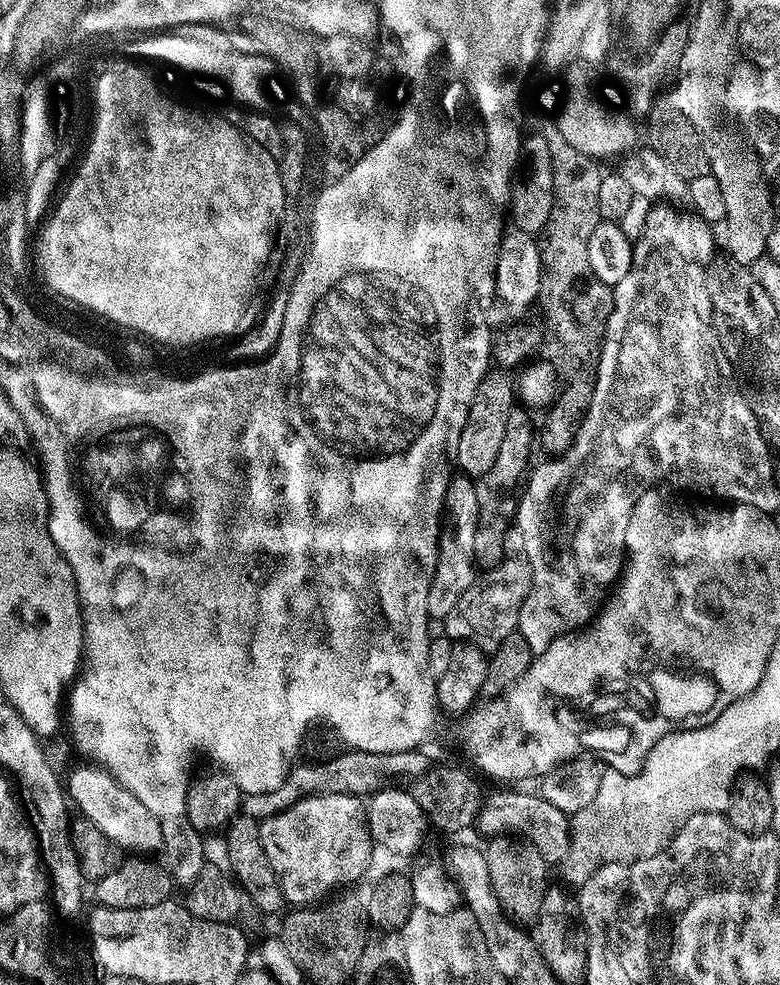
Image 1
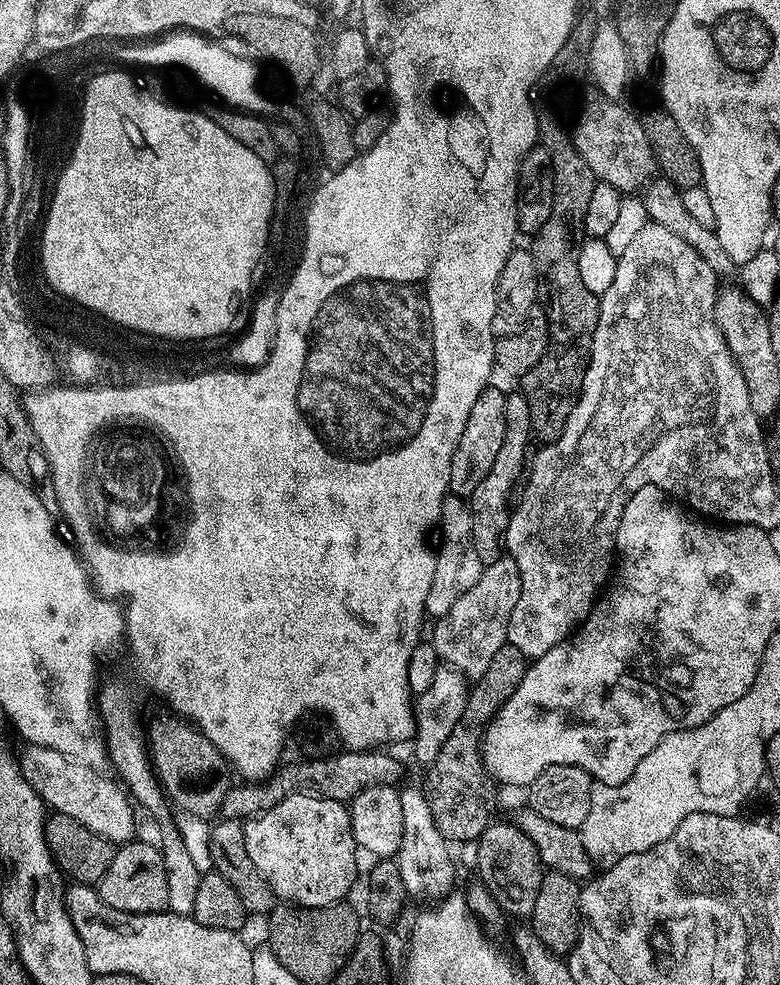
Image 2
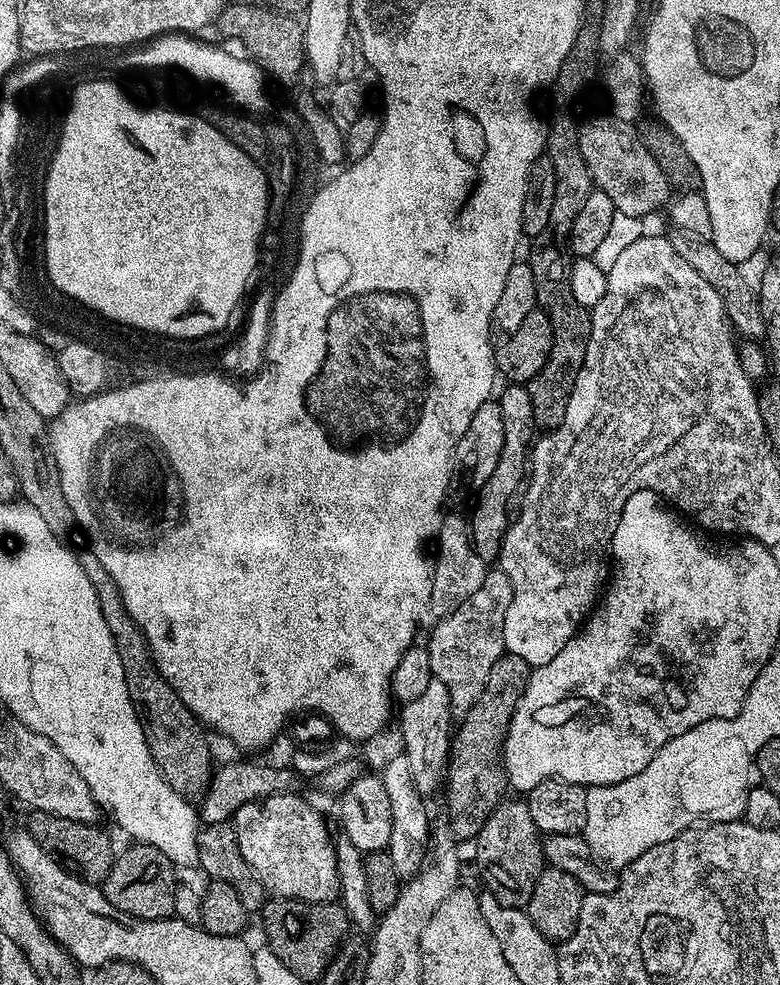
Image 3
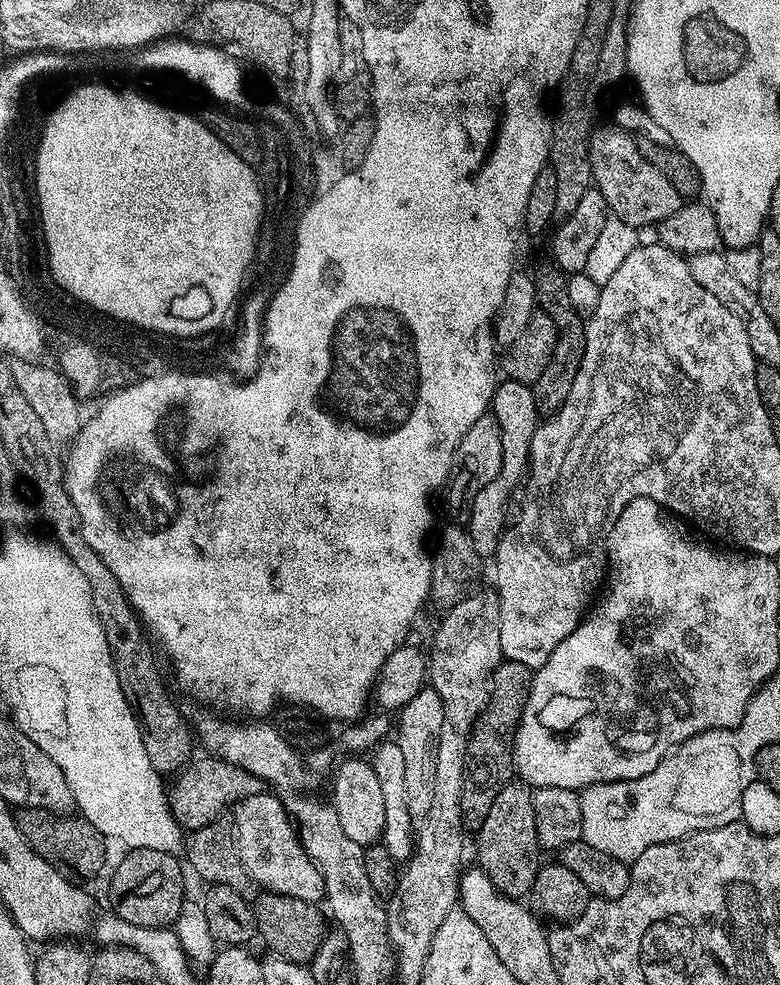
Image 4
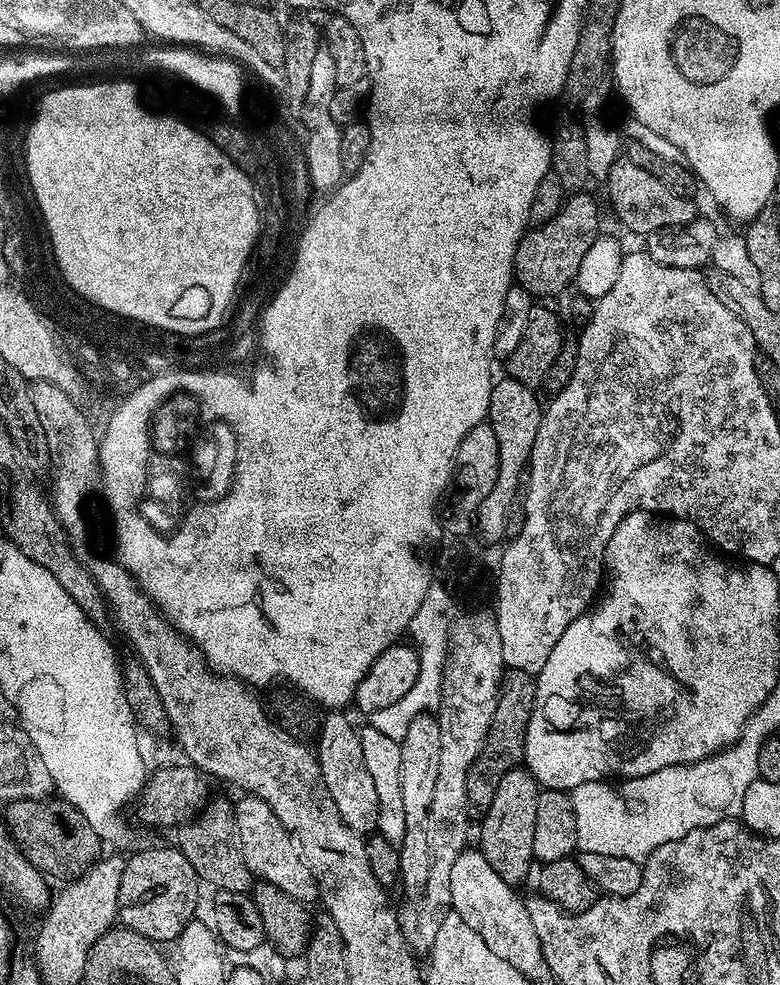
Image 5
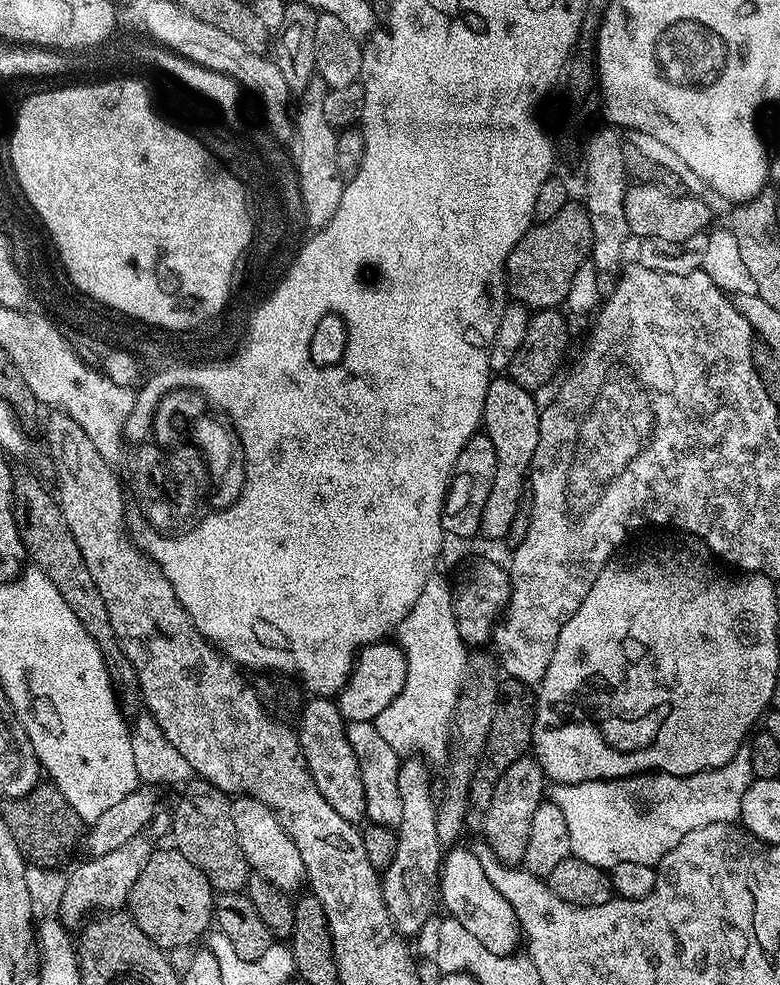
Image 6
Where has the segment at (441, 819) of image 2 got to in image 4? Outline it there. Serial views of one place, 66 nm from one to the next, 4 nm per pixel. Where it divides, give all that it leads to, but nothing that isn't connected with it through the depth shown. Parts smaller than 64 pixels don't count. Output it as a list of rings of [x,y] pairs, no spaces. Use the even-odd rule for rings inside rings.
[[[504,660],[494,670],[492,697],[484,713],[476,719],[472,736],[468,739],[468,759],[462,790],[462,814],[465,825],[469,829],[479,830],[482,822],[486,822],[490,814],[490,806],[494,806],[494,798],[498,798],[498,794],[513,775],[512,747],[516,741],[522,710],[526,710],[530,698],[533,675],[533,669],[513,660]]]

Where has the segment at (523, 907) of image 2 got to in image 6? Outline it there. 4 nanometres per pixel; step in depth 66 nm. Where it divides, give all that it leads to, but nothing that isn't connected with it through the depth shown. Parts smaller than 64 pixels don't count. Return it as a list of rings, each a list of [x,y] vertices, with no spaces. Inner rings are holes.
[[[525,754],[519,756],[510,766],[506,766],[506,774],[498,778],[494,786],[494,798],[490,798],[490,806],[483,809],[484,836],[483,843],[490,846],[503,864],[516,866],[523,861],[526,852],[526,838],[530,836],[530,822],[534,818],[534,810],[545,799],[546,777],[542,766],[536,761],[535,756]]]

